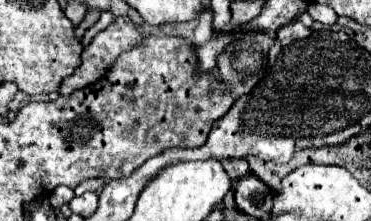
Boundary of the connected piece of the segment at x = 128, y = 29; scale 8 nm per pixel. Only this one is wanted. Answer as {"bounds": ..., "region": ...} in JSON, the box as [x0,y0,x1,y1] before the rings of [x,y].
{"bounds":[57,16,143,96],"region":[[[119,16],[119,18],[115,18],[115,20],[113,20],[103,32],[99,32],[99,34],[93,38],[93,42],[83,50],[79,68],[75,70],[73,76],[69,76],[69,78],[65,78],[65,80],[61,82],[61,86],[59,86],[57,92],[59,92],[61,96],[69,96],[71,92],[81,90],[81,88],[85,88],[85,86],[89,86],[89,84],[101,80],[101,78],[109,72],[109,68],[115,64],[115,60],[117,60],[119,54],[131,50],[135,44],[141,44],[141,42],[143,42],[143,34],[141,34],[139,28],[129,20],[129,16]]]}

